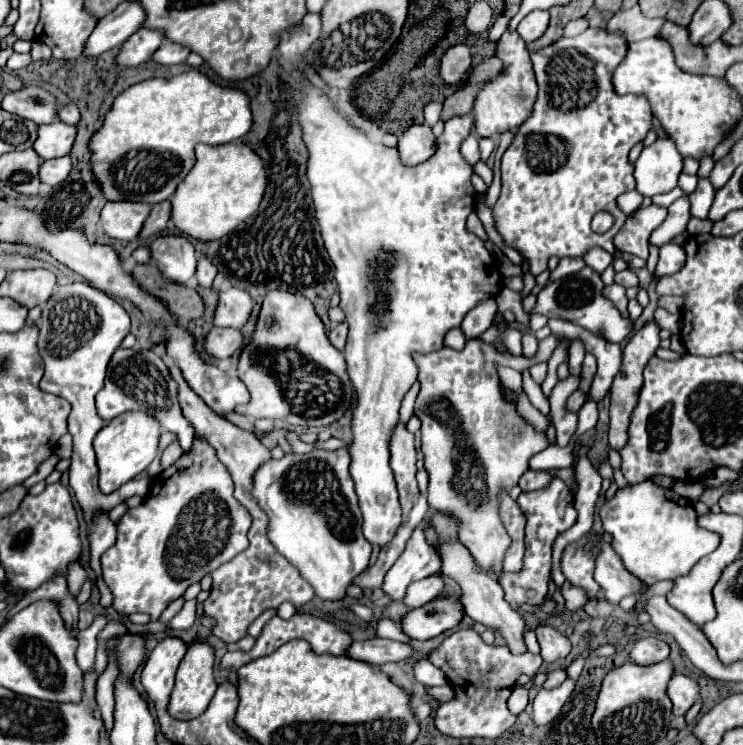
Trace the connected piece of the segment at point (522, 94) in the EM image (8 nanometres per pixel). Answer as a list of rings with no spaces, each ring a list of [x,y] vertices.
[[[516,32],[502,34],[502,38],[498,40],[496,56],[504,62],[504,70],[496,80],[484,84],[474,102],[474,126],[478,136],[484,138],[502,134],[506,130],[514,132],[520,124],[524,124],[524,120],[528,120],[528,116],[532,116],[532,104],[538,96],[538,84],[532,70],[530,54],[526,50],[524,40]]]

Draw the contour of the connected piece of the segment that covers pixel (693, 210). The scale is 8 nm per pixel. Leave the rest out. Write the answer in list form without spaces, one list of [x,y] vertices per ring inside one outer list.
[[[698,180],[696,192],[692,192],[688,198],[690,198],[690,214],[696,218],[706,218],[710,204],[714,200],[714,188],[708,180]]]

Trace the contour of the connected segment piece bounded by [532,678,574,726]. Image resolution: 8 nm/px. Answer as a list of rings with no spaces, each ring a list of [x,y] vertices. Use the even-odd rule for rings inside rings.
[[[566,678],[564,684],[560,684],[554,690],[540,688],[532,704],[532,722],[536,726],[550,724],[560,714],[560,708],[566,704],[568,696],[572,694],[572,688],[574,688],[574,680],[570,678]]]

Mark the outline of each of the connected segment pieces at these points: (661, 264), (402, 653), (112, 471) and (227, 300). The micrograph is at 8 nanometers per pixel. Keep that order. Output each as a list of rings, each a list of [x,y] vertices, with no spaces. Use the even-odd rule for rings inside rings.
[[[664,244],[664,246],[660,246],[660,260],[658,260],[654,276],[662,278],[662,276],[676,274],[684,266],[684,260],[686,260],[684,248],[680,248],[676,244]]]
[[[384,638],[354,642],[348,648],[350,658],[364,660],[364,662],[374,664],[374,666],[408,660],[408,658],[414,656],[414,652],[416,650],[410,644],[402,644],[402,642],[396,642],[396,640],[384,640]]]
[[[124,412],[112,422],[108,422],[98,432],[94,442],[100,474],[100,490],[104,494],[110,494],[128,480],[132,480],[142,470],[146,470],[158,454],[158,438],[160,438],[160,422],[146,412]]]
[[[228,288],[220,292],[218,310],[214,316],[216,326],[230,326],[230,328],[242,328],[252,316],[252,298],[248,292],[238,288]]]

